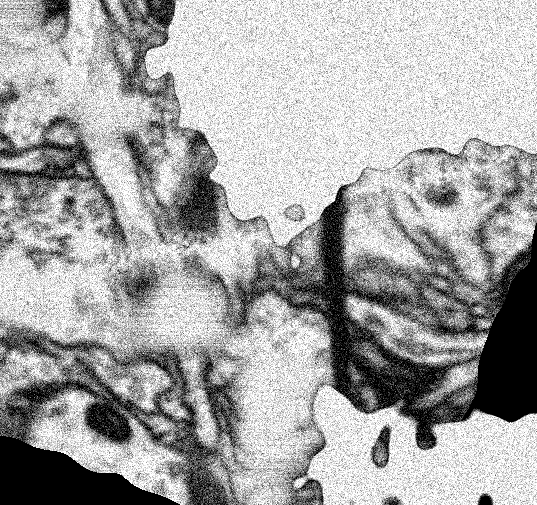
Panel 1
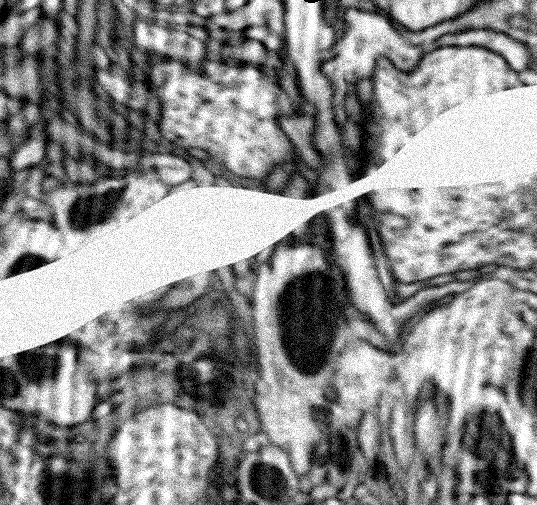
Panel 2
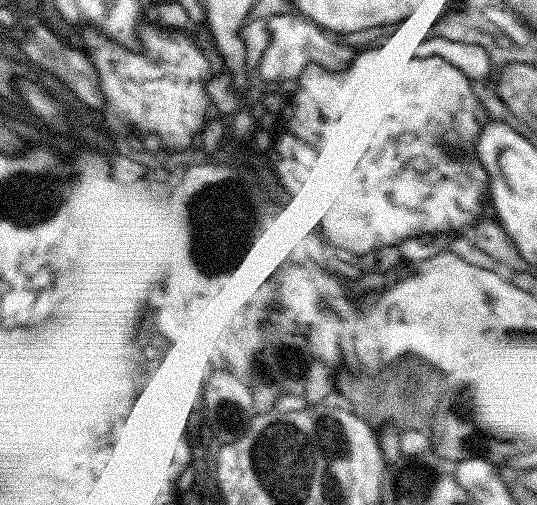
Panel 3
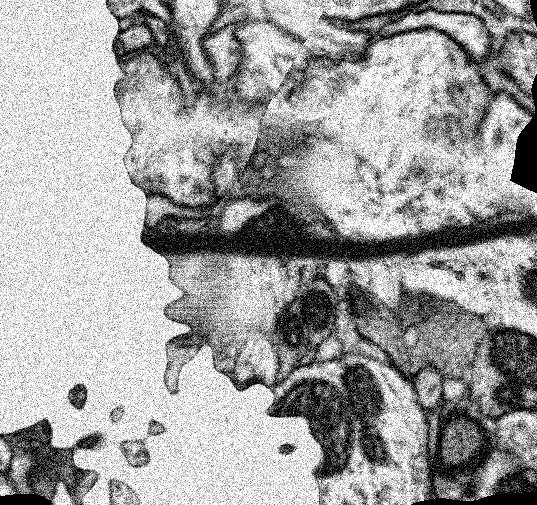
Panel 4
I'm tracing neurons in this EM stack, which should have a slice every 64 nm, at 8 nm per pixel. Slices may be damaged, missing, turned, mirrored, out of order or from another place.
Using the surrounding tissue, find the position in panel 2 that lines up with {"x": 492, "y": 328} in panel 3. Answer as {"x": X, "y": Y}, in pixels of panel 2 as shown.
{"x": 514, "y": 345}

